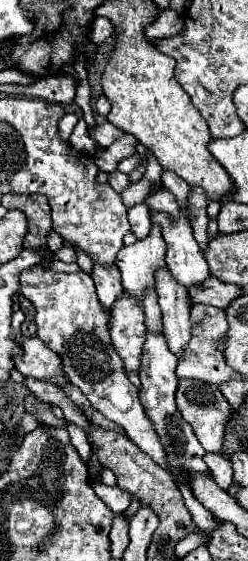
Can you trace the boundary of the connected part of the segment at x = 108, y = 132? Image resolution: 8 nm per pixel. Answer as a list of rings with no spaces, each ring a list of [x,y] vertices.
[[[102,122],[92,130],[92,138],[102,146],[110,146],[120,136],[124,136],[124,132],[120,128],[116,128],[114,124],[110,124],[110,122]]]

